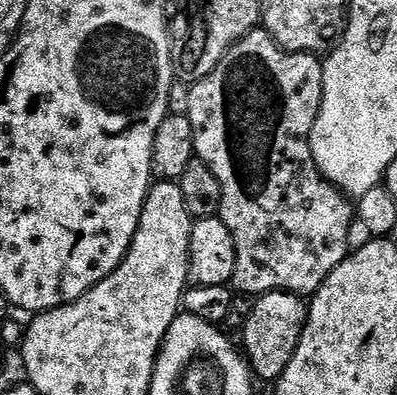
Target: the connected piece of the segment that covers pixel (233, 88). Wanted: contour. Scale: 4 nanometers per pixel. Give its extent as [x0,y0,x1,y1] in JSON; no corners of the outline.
[185,27,357,295]

